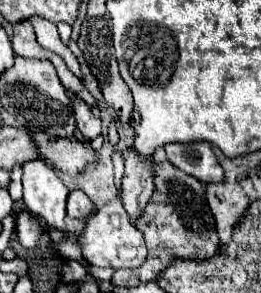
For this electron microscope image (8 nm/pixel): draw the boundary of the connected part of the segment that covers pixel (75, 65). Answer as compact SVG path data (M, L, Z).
M30 16L28 22L30 22L30 24L34 26L34 30L36 30L38 44L40 44L42 48L46 48L46 50L56 52L56 54L65 61L73 74L81 78L82 72L80 70L80 64L72 52L62 44L56 24L54 24L54 22L46 22L46 18L40 18L40 16Z

